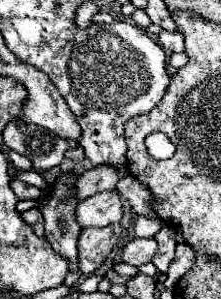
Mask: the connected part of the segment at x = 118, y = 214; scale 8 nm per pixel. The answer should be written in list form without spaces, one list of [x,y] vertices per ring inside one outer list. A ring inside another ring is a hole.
[[[103,191],[95,193],[79,203],[77,207],[77,221],[83,227],[105,227],[121,221],[123,217],[123,201],[119,191]]]

